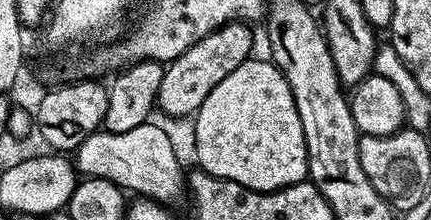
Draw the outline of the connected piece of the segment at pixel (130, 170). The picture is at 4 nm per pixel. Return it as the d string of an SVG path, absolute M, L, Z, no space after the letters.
M155 121L138 125L138 129L130 129L127 133L103 129L94 132L76 148L74 162L81 176L114 181L125 192L154 199L157 203L171 204L171 199L186 191L186 170L180 164L180 155L171 137Z

